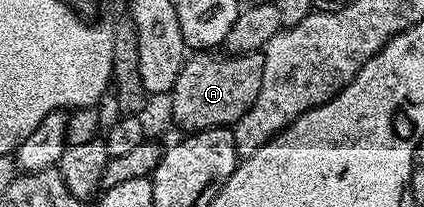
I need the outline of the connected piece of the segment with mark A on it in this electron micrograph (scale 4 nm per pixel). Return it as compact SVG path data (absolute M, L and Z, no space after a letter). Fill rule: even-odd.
M210 52L191 53L170 89L170 114L176 125L183 126L183 131L233 127L240 116L256 104L256 96L260 96L260 84L264 84L264 56L261 52L232 54L222 58L214 56Z

